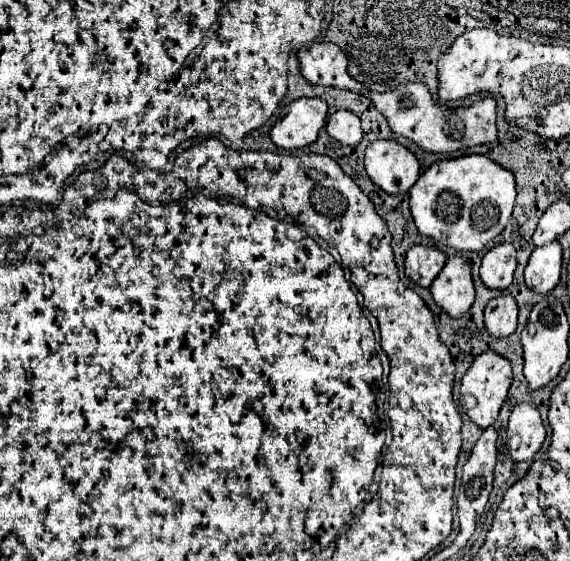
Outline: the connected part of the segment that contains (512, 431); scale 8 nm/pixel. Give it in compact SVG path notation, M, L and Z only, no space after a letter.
M518 404L508 420L506 448L514 462L530 460L542 446L546 430L534 404Z

